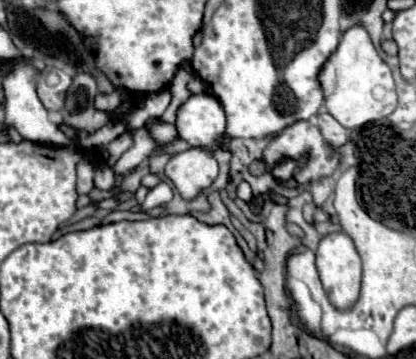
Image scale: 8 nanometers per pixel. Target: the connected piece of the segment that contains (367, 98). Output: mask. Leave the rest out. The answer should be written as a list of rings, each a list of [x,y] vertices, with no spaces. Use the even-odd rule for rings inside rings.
[[[355,23],[353,27],[343,31],[335,55],[327,59],[323,75],[319,75],[319,83],[323,83],[327,111],[347,129],[383,119],[397,107],[397,93],[391,69],[375,51],[371,37],[361,23]]]

